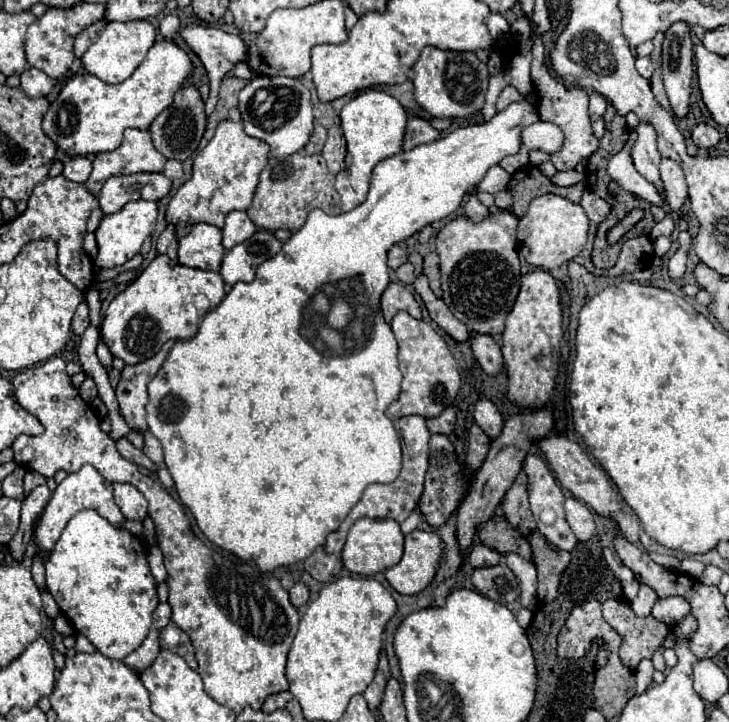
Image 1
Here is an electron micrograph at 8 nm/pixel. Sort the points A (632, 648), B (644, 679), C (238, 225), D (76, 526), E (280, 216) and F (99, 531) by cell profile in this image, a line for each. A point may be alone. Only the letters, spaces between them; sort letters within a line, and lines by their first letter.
A
B
C
D F
E

